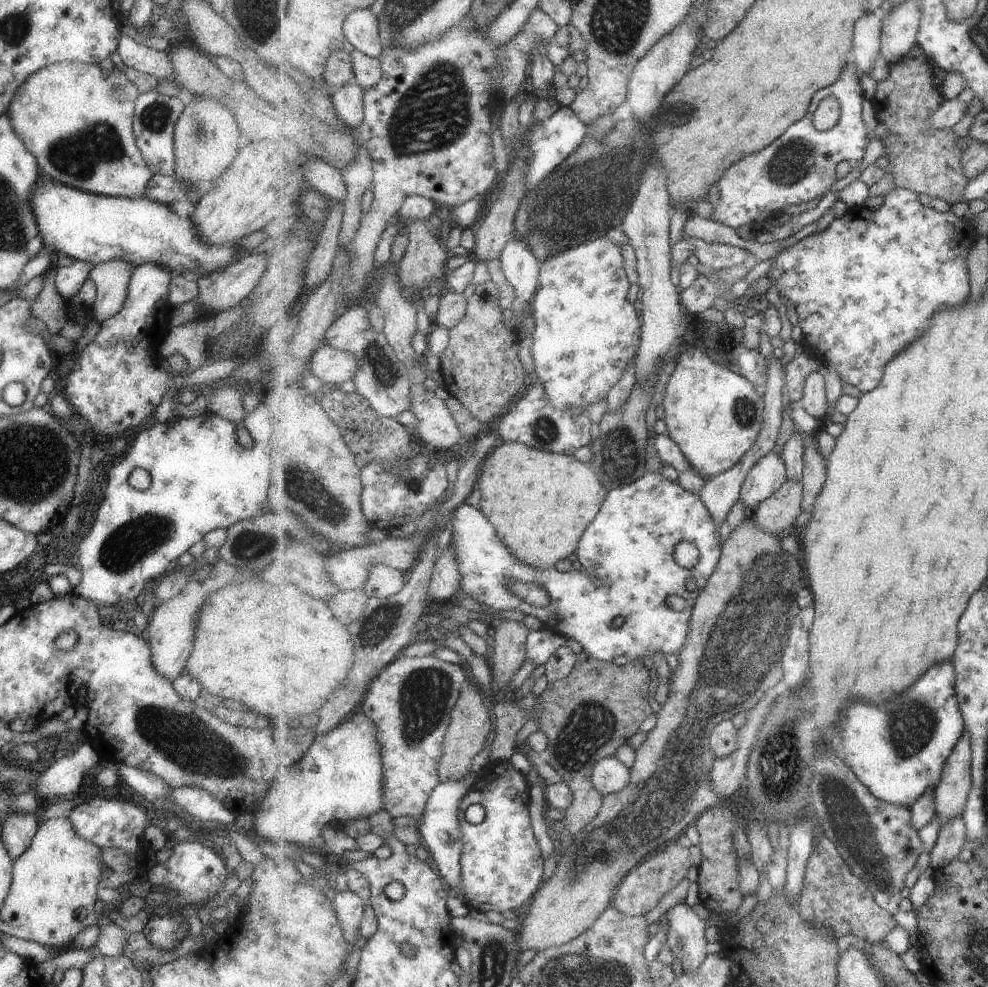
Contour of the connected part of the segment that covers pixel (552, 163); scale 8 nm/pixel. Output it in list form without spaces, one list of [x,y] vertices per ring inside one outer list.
[[[569,106],[560,107],[551,117],[545,119],[531,130],[529,140],[530,156],[528,157],[528,192],[532,194],[536,186],[546,176],[549,176],[567,157],[570,157],[584,138],[589,134],[590,128],[586,125]]]

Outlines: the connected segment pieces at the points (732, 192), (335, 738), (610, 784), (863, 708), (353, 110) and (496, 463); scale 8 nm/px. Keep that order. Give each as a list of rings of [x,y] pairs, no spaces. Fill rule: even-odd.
[[[851,59],[850,63],[843,69],[842,75],[837,82],[831,86],[818,90],[813,96],[813,107],[807,113],[807,116],[790,126],[783,136],[780,136],[773,144],[770,144],[765,150],[762,150],[747,158],[737,161],[731,167],[723,178],[718,182],[717,188],[720,191],[721,200],[714,208],[714,220],[721,222],[726,226],[737,230],[742,226],[750,226],[757,231],[762,229],[765,221],[778,222],[784,219],[780,214],[781,208],[791,206],[791,204],[805,204],[821,194],[825,194],[837,179],[837,164],[847,160],[851,163],[859,162],[867,150],[867,126],[863,120],[863,86],[861,86],[860,70],[856,67],[855,60]],[[826,96],[836,96],[839,100],[842,110],[839,124],[828,131],[820,131],[814,125],[814,111],[819,108],[819,104]]]
[[[359,709],[333,730],[317,735],[310,751],[294,764],[287,776],[285,773],[279,773],[272,778],[262,799],[253,806],[254,831],[257,836],[268,841],[280,843],[289,841],[318,854],[325,846],[323,828],[329,826],[343,831],[351,821],[371,818],[381,810],[387,812],[385,794],[386,778],[382,761],[382,744],[378,739],[378,726],[367,713]]]
[[[607,757],[594,766],[593,782],[595,788],[605,795],[622,791],[632,779],[632,769],[622,760]]]
[[[953,660],[941,663],[941,666],[931,668],[931,672],[927,671],[927,676],[923,676],[919,684],[914,684],[903,696],[899,696],[899,700],[885,706],[857,702],[837,724],[837,748],[843,754],[844,761],[878,799],[892,805],[913,808],[927,791],[936,790],[942,782],[948,759],[966,730],[958,703],[956,680]]]
[[[351,83],[333,91],[332,94],[337,118],[340,118],[341,124],[354,134],[364,121],[364,91],[358,83]]]
[[[503,442],[495,447],[481,461],[475,488],[480,492],[480,509],[495,525],[501,540],[519,560],[542,571],[554,569],[557,562],[578,551],[580,540],[608,496],[591,463],[579,462],[574,455],[532,449],[523,443]]]

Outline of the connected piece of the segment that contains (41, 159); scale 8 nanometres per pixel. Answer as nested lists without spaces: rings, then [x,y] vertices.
[[[59,61],[43,65],[27,76],[11,96],[5,115],[12,131],[33,155],[45,177],[96,195],[139,197],[153,175],[145,166],[132,133],[134,104],[138,94],[133,83],[116,67],[103,70],[97,64]]]

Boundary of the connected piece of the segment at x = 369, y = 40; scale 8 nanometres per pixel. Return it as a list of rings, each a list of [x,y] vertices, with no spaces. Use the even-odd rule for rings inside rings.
[[[359,7],[347,15],[346,35],[347,41],[359,52],[381,58],[384,46],[380,37],[379,17],[372,7]]]

